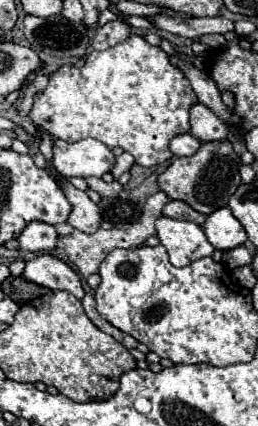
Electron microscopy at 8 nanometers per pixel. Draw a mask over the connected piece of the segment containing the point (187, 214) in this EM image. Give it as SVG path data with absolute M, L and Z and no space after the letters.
M171 200L167 202L165 210L163 210L163 216L167 218L177 218L177 220L189 220L189 222L195 222L195 224L203 224L205 222L205 216L195 212L189 204L185 202L179 202L179 200Z

